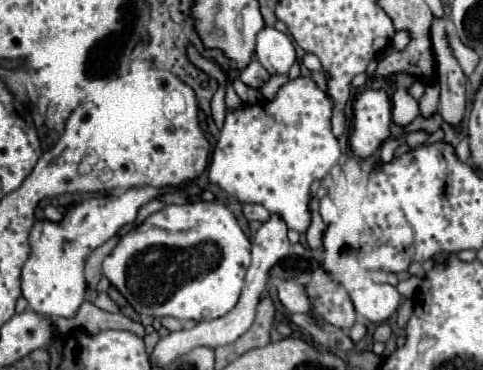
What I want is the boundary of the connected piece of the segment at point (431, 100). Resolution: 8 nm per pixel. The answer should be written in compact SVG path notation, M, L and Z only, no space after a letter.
M438 84L426 86L426 92L418 102L420 102L420 112L424 116L430 116L430 114L438 112Z

